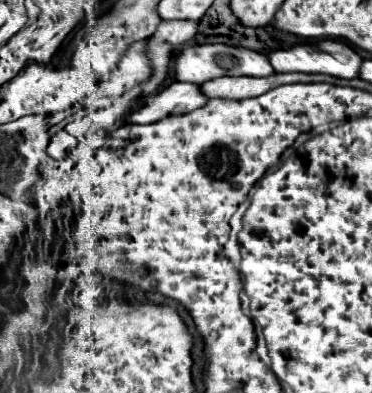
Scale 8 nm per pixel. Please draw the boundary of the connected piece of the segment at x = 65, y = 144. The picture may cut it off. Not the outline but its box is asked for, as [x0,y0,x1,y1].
[45,131,77,159]

